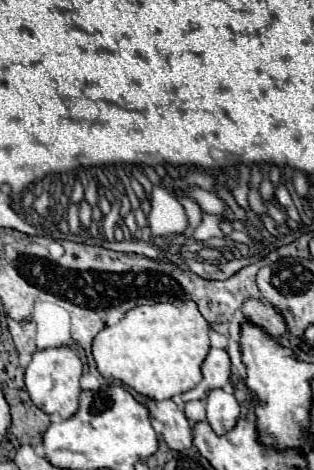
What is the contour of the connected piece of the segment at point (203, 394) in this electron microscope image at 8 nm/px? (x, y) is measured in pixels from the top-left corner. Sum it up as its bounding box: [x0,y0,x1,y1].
[181,349,229,403]

